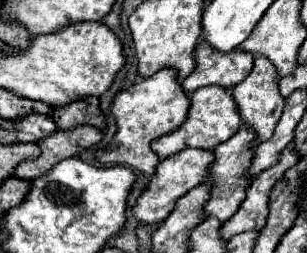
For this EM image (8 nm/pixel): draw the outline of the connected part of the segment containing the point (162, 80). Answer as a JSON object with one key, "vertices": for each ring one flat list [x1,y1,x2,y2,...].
{"vertices":[[172,68,160,70,152,78,146,78,144,82,122,90,120,94,116,94,110,106,116,118,116,134,108,148,98,152,98,158,114,166,128,166,144,176,152,176,160,158,150,150,150,142,166,132,176,130,184,122,188,106,190,100,184,94,180,82,176,80,176,72]]}

